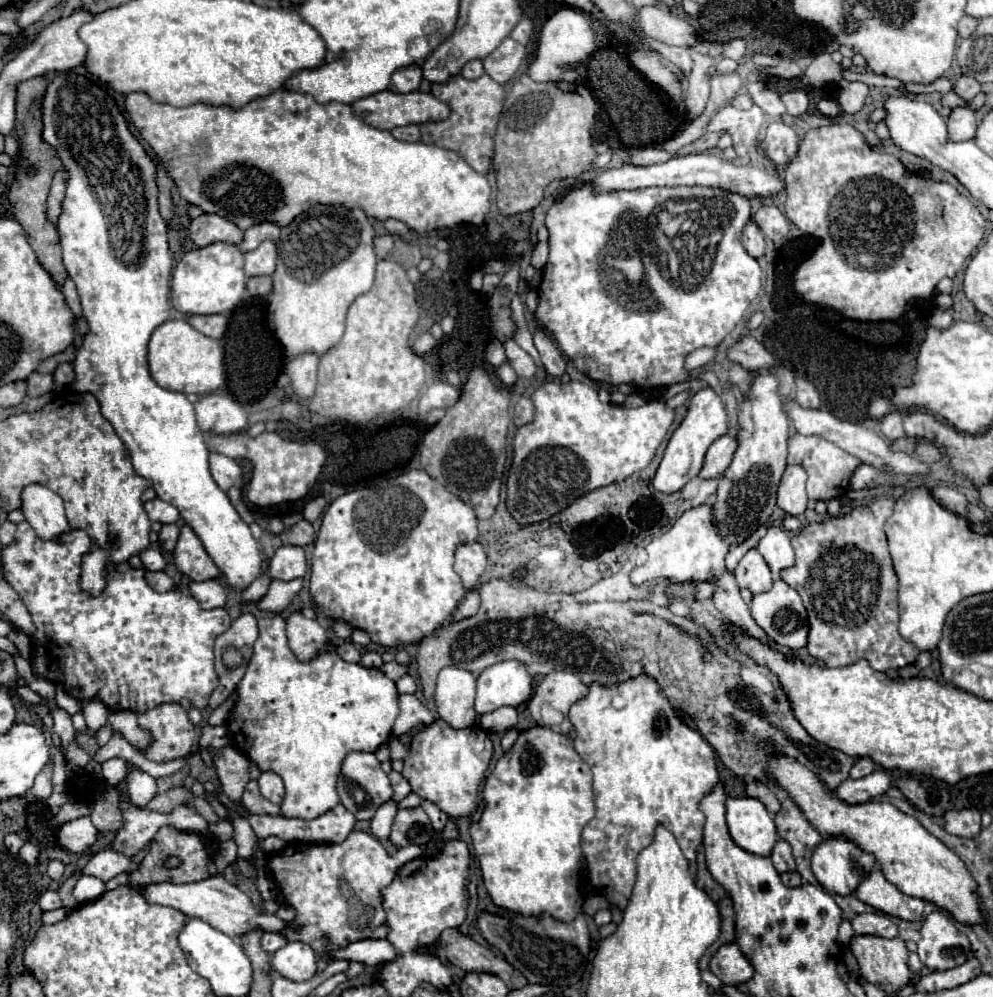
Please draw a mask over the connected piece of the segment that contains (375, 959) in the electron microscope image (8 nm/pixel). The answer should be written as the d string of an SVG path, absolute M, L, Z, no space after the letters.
M364 938L364 940L350 942L344 948L336 948L336 950L322 954L322 960L326 960L326 962L354 960L354 962L362 962L362 964L368 964L368 966L392 962L394 958L396 958L396 948L386 938L380 938L380 940Z

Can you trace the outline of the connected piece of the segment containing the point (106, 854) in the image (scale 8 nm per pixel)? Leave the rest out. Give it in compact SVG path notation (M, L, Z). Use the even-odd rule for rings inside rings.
M100 850L90 858L90 862L84 866L82 874L96 876L102 882L108 882L110 878L114 878L122 872L132 872L136 868L138 868L138 864L132 862L132 858L128 858L124 854L118 854L114 850Z

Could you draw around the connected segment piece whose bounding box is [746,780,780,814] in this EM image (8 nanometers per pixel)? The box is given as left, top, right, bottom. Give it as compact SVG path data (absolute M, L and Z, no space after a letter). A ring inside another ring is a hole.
M752 780L746 784L746 794L752 796L752 798L758 798L772 814L776 814L780 810L780 802L778 798L774 796L774 792L760 780Z

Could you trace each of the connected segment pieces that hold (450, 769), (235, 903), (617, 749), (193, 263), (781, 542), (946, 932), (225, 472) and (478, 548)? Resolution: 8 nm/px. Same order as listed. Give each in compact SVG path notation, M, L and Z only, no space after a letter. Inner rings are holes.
M434 720L424 730L416 732L406 748L396 738L390 742L392 758L402 758L402 776L420 798L434 802L448 816L468 816L478 804L478 788L484 782L484 772L490 766L492 742L480 726L452 730L444 720Z
M226 840L226 842L220 844L220 868L218 868L220 872L218 872L218 876L210 876L210 878L206 878L202 882L194 882L194 884L172 884L172 882L150 884L150 886L144 888L144 894L146 894L148 902L176 908L176 910L180 910L180 912L184 912L186 916L192 916L192 918L202 918L204 922L208 922L210 926L214 926L216 930L220 930L228 936L242 936L242 934L252 932L252 930L282 934L288 928L286 920L280 920L274 914L260 912L242 890L238 890L236 886L232 886L230 882L224 880L222 872L230 862L234 862L236 856L238 854L236 854L234 840Z
M644 672L616 686L592 682L586 696L570 708L568 718L576 728L574 748L590 764L594 774L596 816L582 830L582 852L590 870L590 880L598 892L624 910L636 882L636 856L640 854L640 848L646 848L652 842L656 824L664 824L676 836L682 852L690 860L692 874L696 874L696 848L702 844L704 828L704 814L698 810L698 802L718 782L712 746L698 730L690 728L676 716L660 684ZM658 716L666 716L664 728L656 726Z
M216 242L204 248L190 250L176 264L172 276L172 304L184 314L224 314L236 308L246 292L244 254L238 246Z
M768 528L768 534L760 540L756 550L764 556L766 564L770 566L774 574L794 566L794 550L790 544L790 532L784 528Z
M932 912L920 928L918 956L930 970L950 970L968 960L970 942L950 918L942 912Z
M218 452L210 454L210 472L212 472L214 482L224 492L242 476L242 470L240 470L238 462L234 462L232 458L228 458L224 454L218 454Z
M460 542L456 548L454 570L460 574L466 590L478 584L478 578L486 570L486 554L480 542Z

